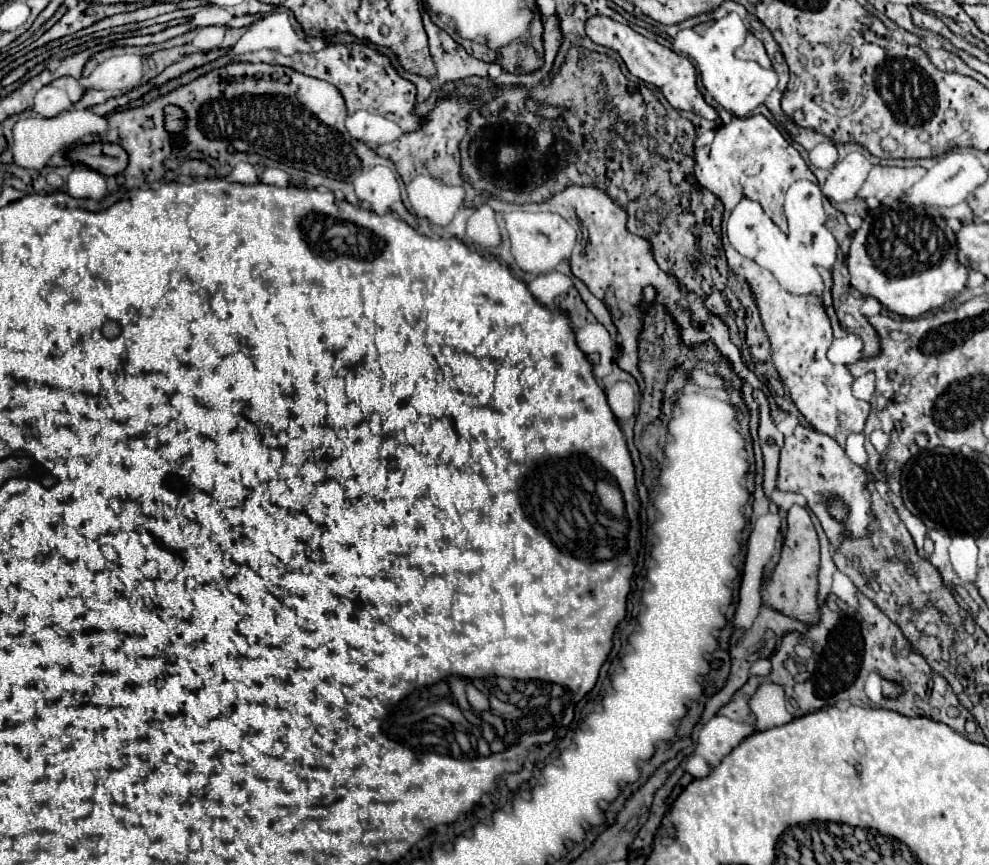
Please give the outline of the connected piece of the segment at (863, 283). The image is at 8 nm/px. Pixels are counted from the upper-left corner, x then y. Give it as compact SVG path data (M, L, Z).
M900 203L898 207L880 205L864 217L862 227L852 239L846 265L850 271L850 285L864 297L876 297L892 313L904 317L918 317L930 309L944 305L966 289L968 267L960 265L956 255L956 233L946 225L946 219L940 213L928 213L922 207L910 207L906 203Z

